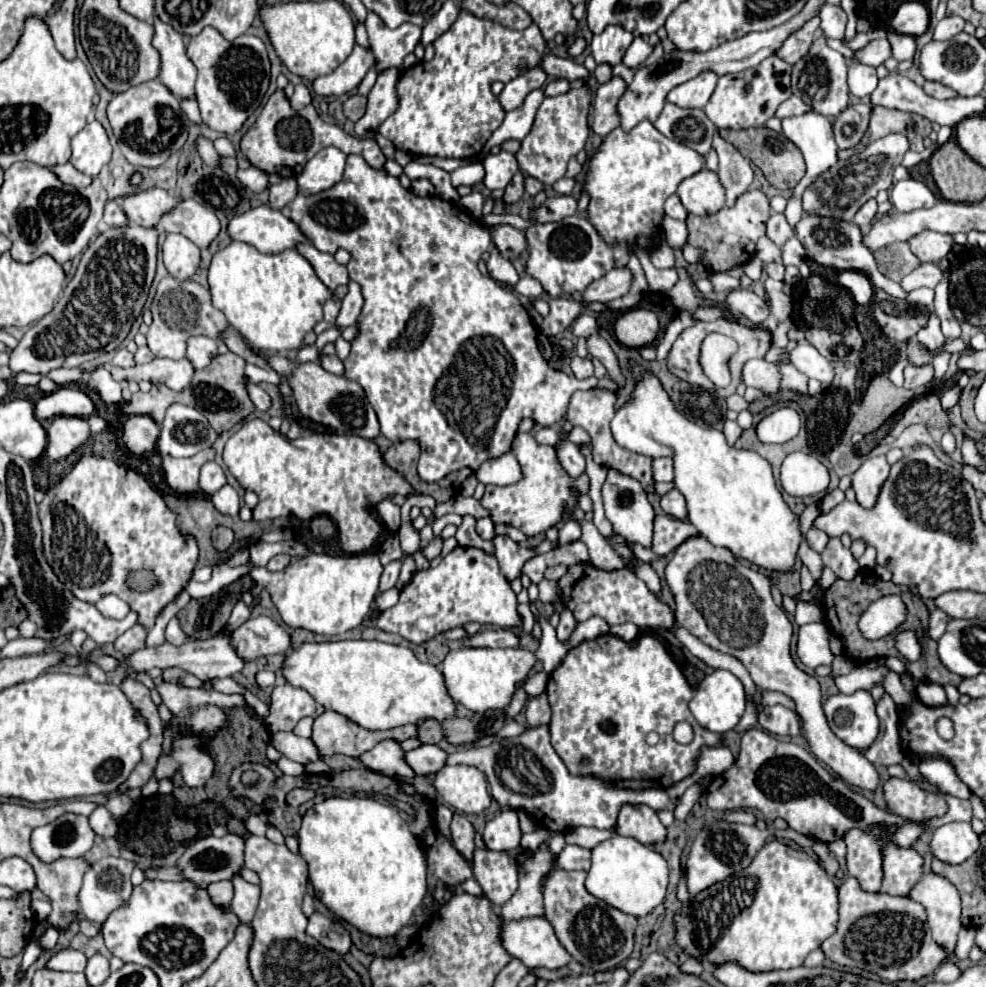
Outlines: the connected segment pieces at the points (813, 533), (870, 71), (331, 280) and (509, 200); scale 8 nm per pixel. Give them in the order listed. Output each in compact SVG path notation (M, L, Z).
M812 528L812 530L808 530L806 532L806 542L808 542L808 546L814 550L814 552L822 552L824 548L826 548L826 544L828 544L828 536L826 536L826 532L822 532L822 530L816 530L816 528Z
M850 64L848 66L848 88L856 98L866 98L874 92L878 84L876 68L866 64Z
M310 242L298 244L296 250L314 266L318 278L320 278L330 290L334 290L334 288L340 286L340 284L348 284L350 278L348 278L346 266L344 266L344 264L338 264L332 254L318 252Z
M518 172L518 174L510 180L510 184L504 188L502 202L504 202L504 204L514 204L514 202L518 202L518 200L522 198L522 194L524 194L524 176L522 176L522 172Z

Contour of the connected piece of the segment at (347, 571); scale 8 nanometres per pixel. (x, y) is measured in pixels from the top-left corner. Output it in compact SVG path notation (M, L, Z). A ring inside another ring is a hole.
M308 554L280 572L268 572L266 588L282 620L292 628L306 628L316 634L344 634L356 628L372 608L378 592L382 564L376 554L328 556Z

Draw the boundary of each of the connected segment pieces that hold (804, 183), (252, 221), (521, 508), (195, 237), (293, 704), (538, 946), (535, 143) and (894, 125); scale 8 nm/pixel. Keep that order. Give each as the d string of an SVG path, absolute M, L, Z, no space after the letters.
M806 112L806 114L802 114L802 116L792 116L792 118L784 118L782 120L782 130L784 130L784 136L786 138L790 138L798 148L800 148L800 152L804 154L804 158L806 158L806 174L804 174L804 178L800 180L800 184L794 188L794 198L788 202L788 206L786 206L786 218L788 218L788 222L790 222L790 226L794 226L796 222L798 222L798 218L800 218L800 196L802 196L802 192L806 190L806 188L810 188L810 184L822 174L822 172L826 172L828 168L832 168L836 162L838 162L838 158L836 158L836 152L838 152L838 146L836 146L836 140L834 140L834 132L832 132L832 124L830 124L830 120L826 118L826 116L820 116L820 114L814 114L814 112Z
M256 206L242 216L234 216L226 232L232 240L246 242L264 254L278 254L306 240L292 220L270 206Z
M516 434L512 442L512 454L520 462L522 478L510 486L486 486L482 506L492 512L492 520L498 524L510 524L520 528L526 536L544 534L548 528L562 522L564 512L574 514L578 508L578 496L588 494L588 474L584 472L578 480L570 480L566 470L558 464L552 446L540 446L530 434Z
M182 198L170 212L164 212L158 224L166 232L184 234L198 248L208 248L220 232L220 222L214 212L190 198Z
M280 684L272 690L270 696L270 714L266 716L266 724L270 732L292 732L298 720L306 716L314 716L316 702L314 698L300 688L290 684Z
M544 916L502 922L502 946L528 968L562 968L572 956L558 942Z
M590 86L572 88L560 96L546 96L536 112L536 120L528 136L522 140L522 148L516 154L516 160L524 172L538 178L544 186L552 186L566 172L568 160L576 156L588 138L588 108L590 108Z
M882 106L872 108L870 116L870 138L878 140L892 132L904 134L910 140L910 150L924 150L924 138L932 132L932 122L918 114L908 114L900 110L888 110Z

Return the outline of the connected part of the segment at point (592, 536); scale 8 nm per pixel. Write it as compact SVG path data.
M582 520L582 542L588 546L590 552L590 562L596 568L606 568L606 570L622 570L628 568L628 560L622 560L618 552L604 540L604 536L598 532L598 528L592 522Z

